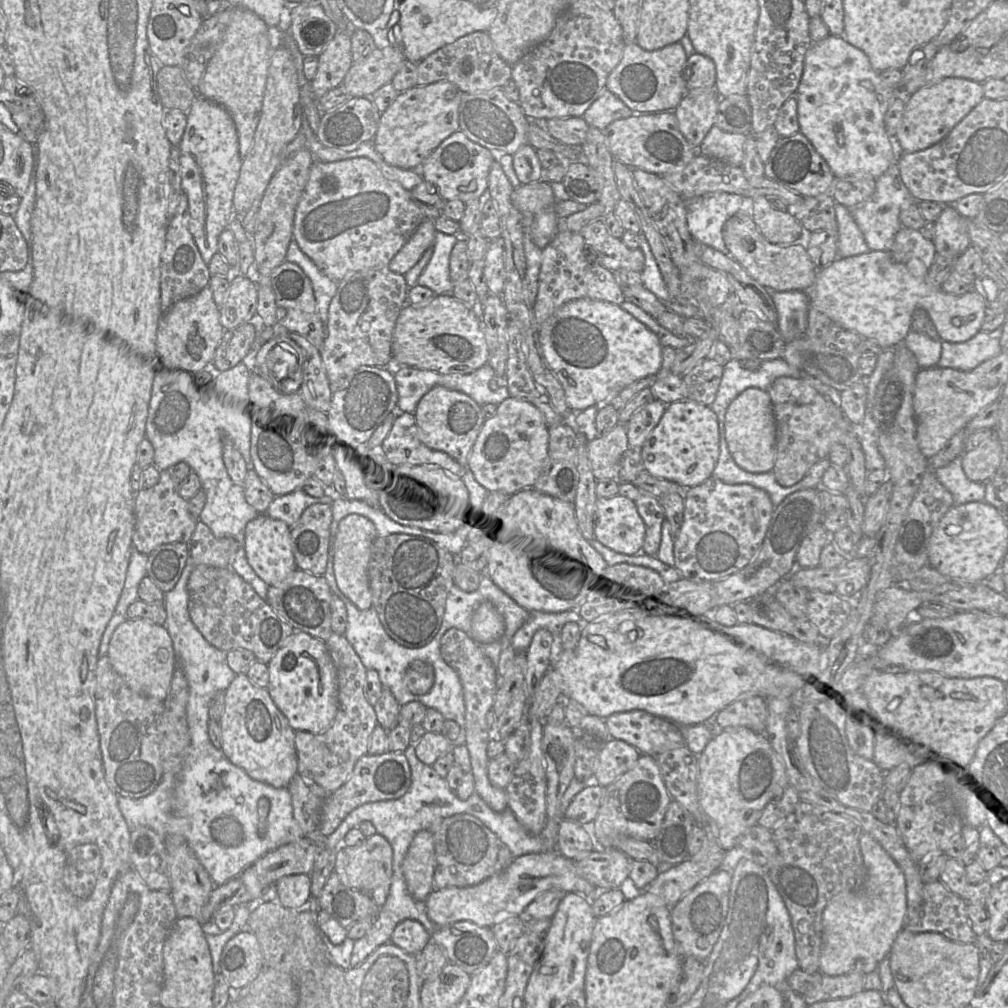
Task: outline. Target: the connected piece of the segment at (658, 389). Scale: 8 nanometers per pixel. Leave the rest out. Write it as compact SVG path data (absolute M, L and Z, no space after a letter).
M670 346L662 347L662 365L656 374L656 381L650 386L650 390L655 397L668 405L686 399L686 386L683 376L672 373L672 365L677 350Z

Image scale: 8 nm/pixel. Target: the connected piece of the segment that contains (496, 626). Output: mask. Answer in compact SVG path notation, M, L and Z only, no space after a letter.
M480 603L472 615L470 636L477 643L491 643L499 640L504 632L504 618L493 603Z

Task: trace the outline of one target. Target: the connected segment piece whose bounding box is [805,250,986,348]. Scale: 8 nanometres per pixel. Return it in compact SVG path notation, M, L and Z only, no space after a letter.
M871 251L847 258L837 258L832 263L830 263L828 266L826 266L823 269L817 269L817 275L815 278L815 281L810 289L805 291L807 293L807 296L809 298L809 307L815 308L816 310L824 313L827 315L831 321L834 323L842 326L845 329L855 331L862 335L865 339L872 339L879 343L879 345L883 348L891 348L901 342L904 342L907 334L911 330L911 322L912 322L912 315L916 309L922 308L930 317L931 321L933 322L934 326L937 329L937 332L940 336L940 338L943 341L952 342L952 343L962 343L965 341L968 341L973 336L975 336L980 330L983 323L983 320L986 315L986 306L980 296L980 294L975 291L974 289L971 289L967 293L961 295L961 296L955 296L952 294L948 294L944 292L941 287L933 286L932 284L928 283L926 279L918 279L916 278L907 268L906 264L898 263L896 262L890 251Z

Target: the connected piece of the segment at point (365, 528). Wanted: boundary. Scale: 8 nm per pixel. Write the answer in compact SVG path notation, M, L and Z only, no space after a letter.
M354 513L345 516L338 524L333 547L333 571L337 586L359 610L372 607L368 582L368 565L372 544L377 537L375 525L367 517Z

